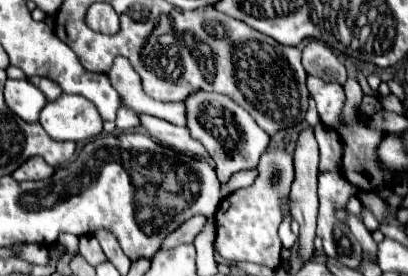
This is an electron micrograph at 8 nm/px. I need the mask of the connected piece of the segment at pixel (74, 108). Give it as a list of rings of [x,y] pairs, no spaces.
[[[67,93],[57,97],[55,101],[47,101],[47,105],[41,109],[39,123],[57,141],[75,141],[75,143],[87,141],[103,131],[103,119],[97,113],[97,109],[93,109],[93,103],[85,101],[85,97],[81,95],[67,95]]]

